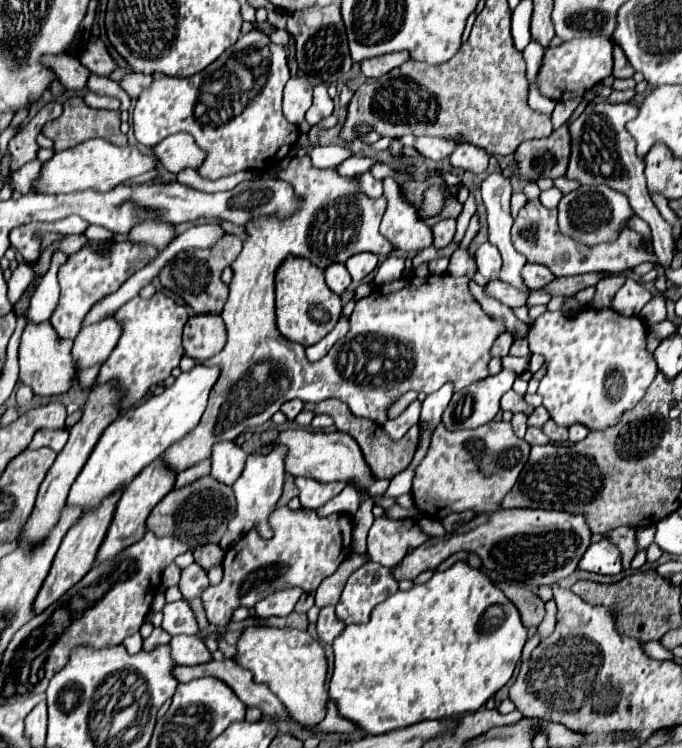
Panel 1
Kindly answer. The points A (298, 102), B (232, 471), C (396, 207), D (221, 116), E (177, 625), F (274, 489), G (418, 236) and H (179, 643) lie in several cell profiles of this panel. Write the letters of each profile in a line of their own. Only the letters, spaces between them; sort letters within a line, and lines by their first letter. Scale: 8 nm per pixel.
A
B
C G
D
E
F
H

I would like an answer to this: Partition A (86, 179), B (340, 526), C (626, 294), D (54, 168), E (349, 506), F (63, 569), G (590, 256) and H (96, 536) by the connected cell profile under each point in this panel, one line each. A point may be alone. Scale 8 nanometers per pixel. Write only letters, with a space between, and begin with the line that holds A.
A D
B
C
E
F H
G

